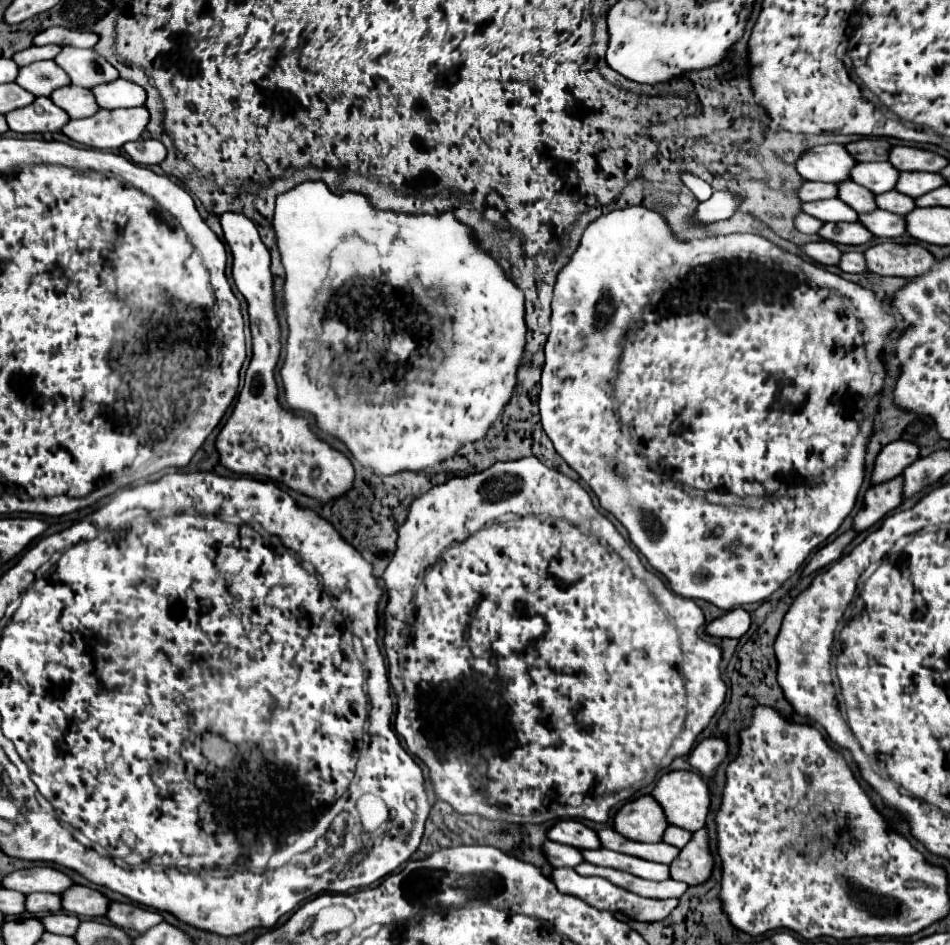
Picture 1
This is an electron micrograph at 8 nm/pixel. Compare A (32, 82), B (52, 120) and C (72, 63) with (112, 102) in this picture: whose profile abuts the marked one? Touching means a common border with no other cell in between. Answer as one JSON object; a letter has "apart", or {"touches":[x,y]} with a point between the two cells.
{"A":"apart","B":"apart","C":{"touches":[104,82]}}

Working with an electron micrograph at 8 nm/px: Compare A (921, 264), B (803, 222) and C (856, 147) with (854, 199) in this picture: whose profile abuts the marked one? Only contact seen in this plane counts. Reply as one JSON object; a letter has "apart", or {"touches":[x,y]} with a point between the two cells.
{"A":"apart","B":"apart","C":"apart"}

